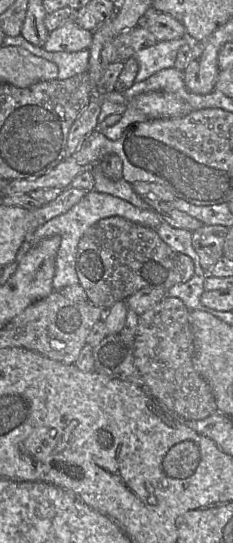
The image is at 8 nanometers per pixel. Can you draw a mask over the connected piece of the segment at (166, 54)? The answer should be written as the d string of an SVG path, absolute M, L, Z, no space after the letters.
M187 37L167 41L157 41L150 47L142 48L133 55L138 62L139 71L135 82L141 82L162 69L175 66L179 48Z

